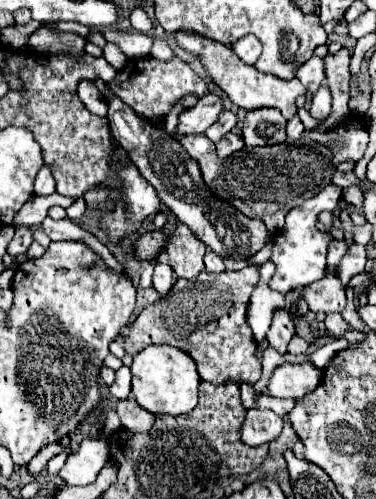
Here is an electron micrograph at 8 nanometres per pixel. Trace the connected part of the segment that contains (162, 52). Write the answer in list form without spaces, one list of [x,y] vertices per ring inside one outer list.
[[[154,36],[154,46],[152,46],[152,50],[150,50],[150,56],[160,58],[160,60],[168,60],[168,58],[172,58],[174,54],[172,54],[170,46],[168,46],[168,44],[166,44],[162,38]]]

